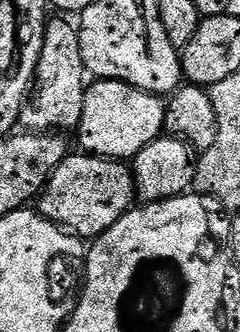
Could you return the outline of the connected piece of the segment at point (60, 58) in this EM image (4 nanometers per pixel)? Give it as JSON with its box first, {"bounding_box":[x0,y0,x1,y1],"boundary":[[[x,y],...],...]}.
{"bounding_box":[19,16,86,132],"boundary":[[[56,16],[44,27],[44,43],[42,44],[42,56],[38,60],[36,80],[32,83],[30,97],[20,116],[19,125],[28,132],[72,132],[79,131],[82,120],[82,104],[84,103],[84,91],[86,89],[86,71],[82,60],[82,44],[80,32],[75,25],[67,22],[67,17]]]}

